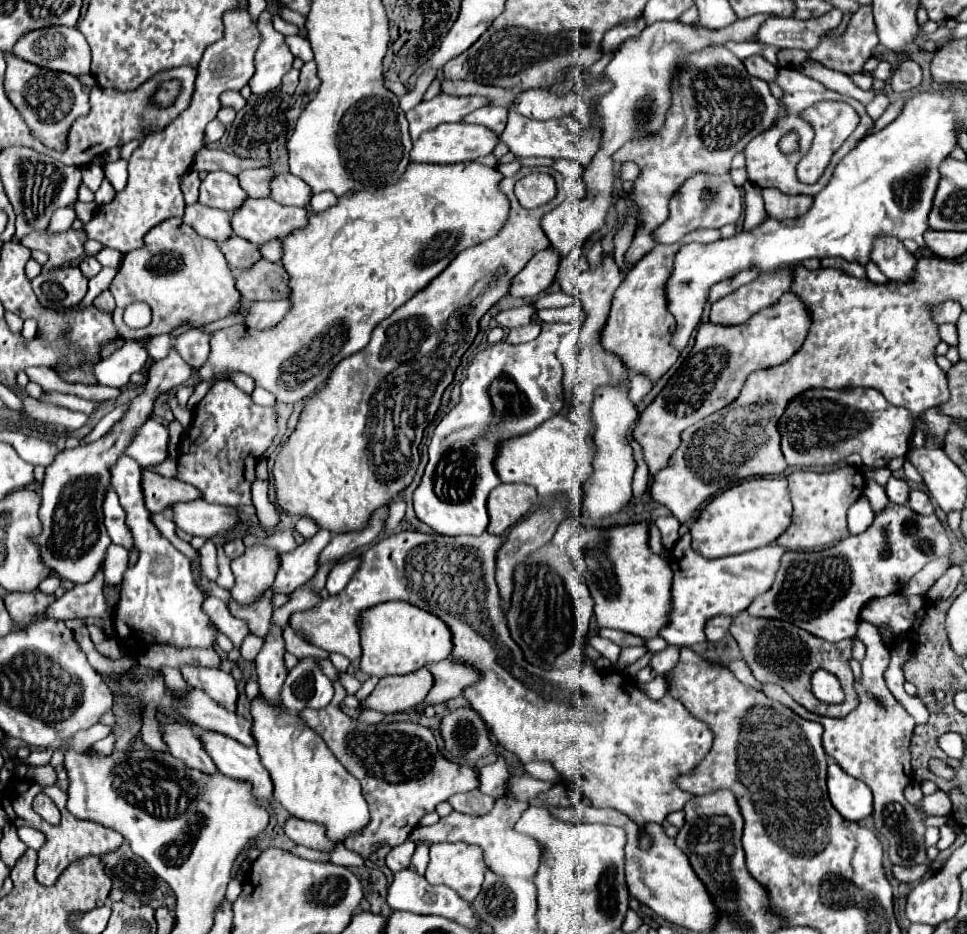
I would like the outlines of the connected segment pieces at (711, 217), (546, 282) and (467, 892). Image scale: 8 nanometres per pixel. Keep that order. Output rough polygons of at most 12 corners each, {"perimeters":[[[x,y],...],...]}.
{"perimeters":[[[697,174],[671,198],[653,236],[675,244],[743,212],[729,174]],[[553,246],[515,276],[511,296],[535,298],[553,284],[561,256]],[[431,844],[425,880],[449,886],[465,902],[481,890],[477,846]]]}

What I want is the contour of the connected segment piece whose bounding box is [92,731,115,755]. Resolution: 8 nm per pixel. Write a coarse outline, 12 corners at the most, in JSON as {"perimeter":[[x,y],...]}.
{"perimeter":[[111,734],[97,741],[92,748],[109,755],[115,744],[115,736]]}

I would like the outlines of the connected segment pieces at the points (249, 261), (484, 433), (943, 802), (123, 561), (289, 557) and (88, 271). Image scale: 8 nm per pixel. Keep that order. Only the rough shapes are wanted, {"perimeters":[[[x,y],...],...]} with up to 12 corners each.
{"perimeters":[[[239,236],[217,242],[229,266],[239,270],[253,266],[261,258],[253,244]],[[569,324],[481,350],[437,424],[415,514],[481,536],[501,442],[561,412]],[[937,790],[927,796],[927,814],[951,814],[951,800]],[[109,546],[101,572],[103,588],[121,582],[129,552]],[[331,532],[281,554],[271,590],[295,592],[317,572],[317,558]],[[95,256],[83,258],[79,264],[81,272],[87,278],[101,270],[101,264]]]}

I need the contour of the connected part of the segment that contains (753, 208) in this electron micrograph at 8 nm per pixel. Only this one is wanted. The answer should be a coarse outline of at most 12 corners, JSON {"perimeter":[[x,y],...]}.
{"perimeter":[[745,182],[745,230],[765,220],[759,186]]}

